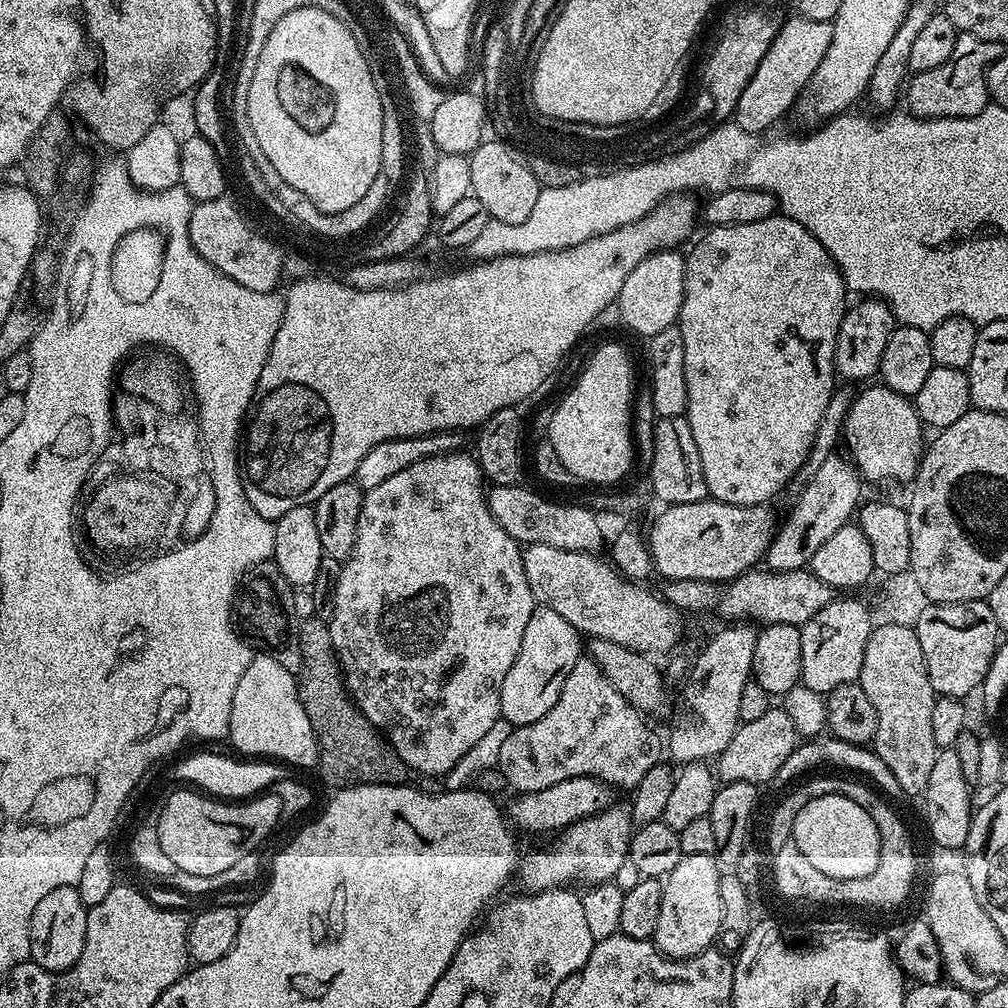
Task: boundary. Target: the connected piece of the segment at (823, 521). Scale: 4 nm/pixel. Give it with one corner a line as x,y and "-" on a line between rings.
833,454
822,462
818,474
803,485
800,497
792,513
777,527
766,553
766,564
773,572
798,572
811,565
812,556
826,542
826,538
838,534
857,515
861,503
860,484
862,477
851,459

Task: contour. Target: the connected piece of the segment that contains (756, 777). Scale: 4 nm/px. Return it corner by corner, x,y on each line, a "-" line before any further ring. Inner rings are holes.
774,706
766,710
762,718
757,718
754,722
743,722
737,727
734,738
730,738
726,750
720,752
714,768
724,784
746,782
757,786
771,785
778,770
782,770
782,762
786,762
786,758
790,758
797,747
794,722
790,722
790,716
784,712
783,707

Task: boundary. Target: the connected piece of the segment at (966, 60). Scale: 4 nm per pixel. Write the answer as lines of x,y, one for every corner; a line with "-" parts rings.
961,32
954,42
954,51
942,66
934,70
917,72
907,81
907,111
913,116
925,118
946,118
947,116
973,116
988,107
988,87
986,78
988,67
1000,56
1005,55
1006,46
1002,42
990,42
969,32

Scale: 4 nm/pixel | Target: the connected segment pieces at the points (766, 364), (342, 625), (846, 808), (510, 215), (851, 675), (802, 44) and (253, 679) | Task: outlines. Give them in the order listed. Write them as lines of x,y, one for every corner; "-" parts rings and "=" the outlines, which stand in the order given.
777,214
762,218
762,222
745,224
721,224
707,229
708,233
684,256
684,297
680,307
678,327
682,334
682,350
686,366
686,388
688,411
686,419
694,446
698,450
700,473
708,487
708,496
718,502
737,504
738,506
767,505
771,496
776,496
788,483
797,479
802,465
812,449
816,431
820,425
820,415
826,410
834,391
832,378
837,375
835,368
835,342
838,338
839,324
846,311
844,279
838,266
829,254
798,222
790,217
=
453,450
443,453
439,456
422,456
419,460
412,464
407,464
402,470
398,470
398,474
390,474
390,478
386,478
382,482
378,482
378,486
367,489
364,492
364,504
360,507
360,521
356,527
356,541
352,547
352,552
347,560
343,561
340,573
336,576
336,589
332,592
332,617
327,617
326,623
328,633
330,634
330,642
334,646
337,656
340,658
340,666
344,673
344,682
347,691
356,702
356,707
360,709
362,715
373,724
375,728
380,729
381,733
386,737
393,750
402,758
402,762
413,773
421,772
424,776
437,776
443,778
447,776
448,771
454,766
454,762
458,762
458,758
462,758
462,754
466,754
466,750
470,750
470,746
474,746
474,742
480,741
481,738
490,731
490,726
494,726
496,720
501,719
500,714
500,691
502,690
502,682
506,670
510,670
510,666
514,666
514,658
518,654
518,650
522,646
522,634
526,634
526,622
530,622
532,612
536,609
537,602
532,596
530,590
530,582
526,582
526,570
524,569
524,554
521,545
510,534
506,534
506,530
502,530
502,526
494,518
494,514
488,508
488,497
486,495
486,477
480,471
480,466
476,462
475,455
464,453
464,450
=
838,794
814,798
792,819
790,840
806,854
806,862
822,874
839,880
857,880
874,874
880,853
880,835
873,819
857,803
=
499,138
485,139
468,156
470,162
471,195
486,206
489,217
498,222
523,222
538,202
541,184
530,170
523,156
=
833,598
829,604
822,606
814,618
810,618
800,628
802,638
802,670
800,678
802,683
815,692
827,694
833,692
838,686
859,681
862,670
862,654
866,654
866,642
870,638
874,625
869,605
860,600
840,600
=
792,14
789,20
785,19
774,42
770,42
770,50
766,50
766,58
762,58
758,70
754,70
754,78
746,82
742,98
738,98
734,113
736,125
744,132
759,134
766,131
775,120
782,119
788,110
790,112
814,70
818,70
818,62
826,58
831,37
832,26
829,21
811,20
799,14
=
267,654
253,655
250,666
246,666
246,674
242,674
238,682
238,690
234,690
227,739
248,758
271,758
276,762
297,764
300,768
317,767
316,735
300,701
297,677
289,665

